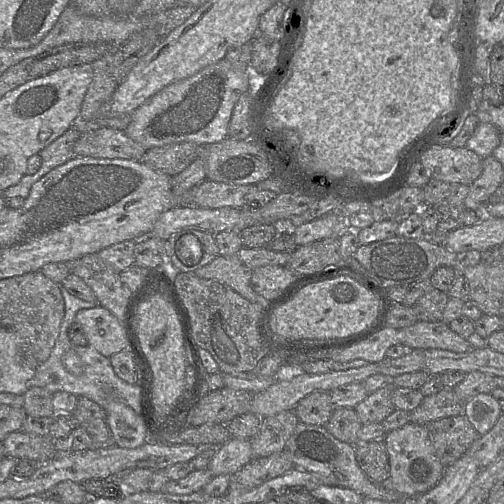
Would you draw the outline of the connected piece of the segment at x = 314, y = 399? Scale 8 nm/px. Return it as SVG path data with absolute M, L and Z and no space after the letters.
M314 391L296 404L294 412L299 422L325 426L334 409L330 392Z

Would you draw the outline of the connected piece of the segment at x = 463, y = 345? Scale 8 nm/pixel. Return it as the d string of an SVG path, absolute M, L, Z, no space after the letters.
M416 321L400 329L402 344L409 349L442 349L455 353L468 352L474 347L442 321Z

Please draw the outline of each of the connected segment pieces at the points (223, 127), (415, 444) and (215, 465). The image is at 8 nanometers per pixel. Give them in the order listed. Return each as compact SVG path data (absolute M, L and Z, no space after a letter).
M223 59L209 65L195 75L176 81L157 92L130 115L130 122L124 132L129 138L145 149L180 142L193 142L197 145L211 145L228 137L228 127L233 109L240 96L249 90L249 70L239 71Z
M408 423L386 433L384 442L389 455L389 478L381 483L406 498L415 498L435 487L442 479L446 467L438 459L426 425Z
M231 437L217 447L216 454L208 465L213 476L232 475L253 459L250 439Z

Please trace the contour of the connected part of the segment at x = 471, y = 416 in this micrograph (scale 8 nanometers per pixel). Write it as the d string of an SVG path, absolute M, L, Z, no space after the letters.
M481 393L464 404L464 415L479 435L489 432L503 414L491 394Z

